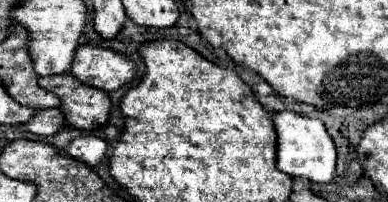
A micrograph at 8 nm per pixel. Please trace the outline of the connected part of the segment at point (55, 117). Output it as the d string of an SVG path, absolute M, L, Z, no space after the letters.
M41 109L33 119L29 119L29 123L25 123L25 129L35 135L55 135L63 127L63 123L65 119L59 109Z

